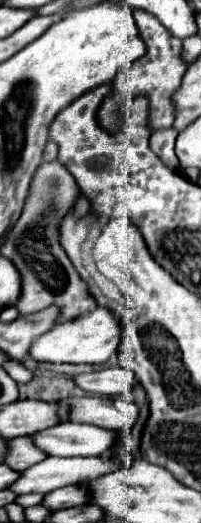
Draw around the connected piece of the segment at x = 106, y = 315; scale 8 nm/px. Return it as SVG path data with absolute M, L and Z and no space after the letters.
M97 307L93 313L87 313L63 325L55 325L51 331L43 333L37 341L33 341L29 357L39 363L105 363L113 353L117 353L121 335L121 323L113 319L113 311Z

